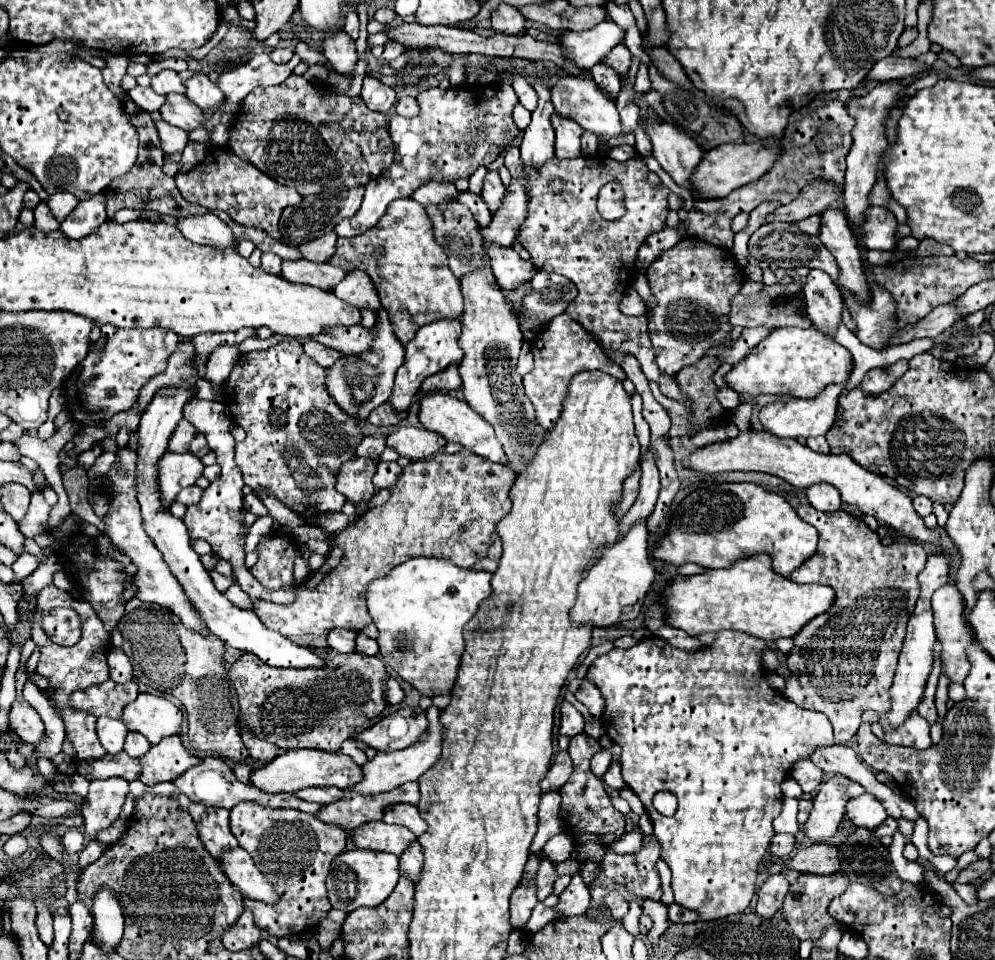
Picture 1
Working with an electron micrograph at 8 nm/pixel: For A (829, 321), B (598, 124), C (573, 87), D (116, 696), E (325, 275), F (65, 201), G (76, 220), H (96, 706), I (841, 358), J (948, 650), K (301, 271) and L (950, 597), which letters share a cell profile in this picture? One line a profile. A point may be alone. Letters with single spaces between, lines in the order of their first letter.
A
B C
D H
E K
F
G
I
J L

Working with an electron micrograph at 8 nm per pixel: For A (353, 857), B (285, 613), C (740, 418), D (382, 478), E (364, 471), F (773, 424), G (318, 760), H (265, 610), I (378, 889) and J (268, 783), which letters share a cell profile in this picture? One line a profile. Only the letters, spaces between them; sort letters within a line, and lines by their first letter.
A I
B H
C
D
E
F
G J

